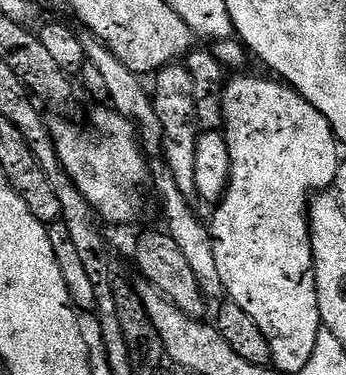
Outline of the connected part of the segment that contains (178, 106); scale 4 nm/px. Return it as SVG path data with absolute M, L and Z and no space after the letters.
M170 65L156 72L153 81L153 87L151 83L153 108L155 114L159 116L159 126L163 128L161 142L163 158L175 177L175 185L179 185L179 193L187 197L196 196L195 161L199 124L196 102L193 100L192 77L185 65Z

